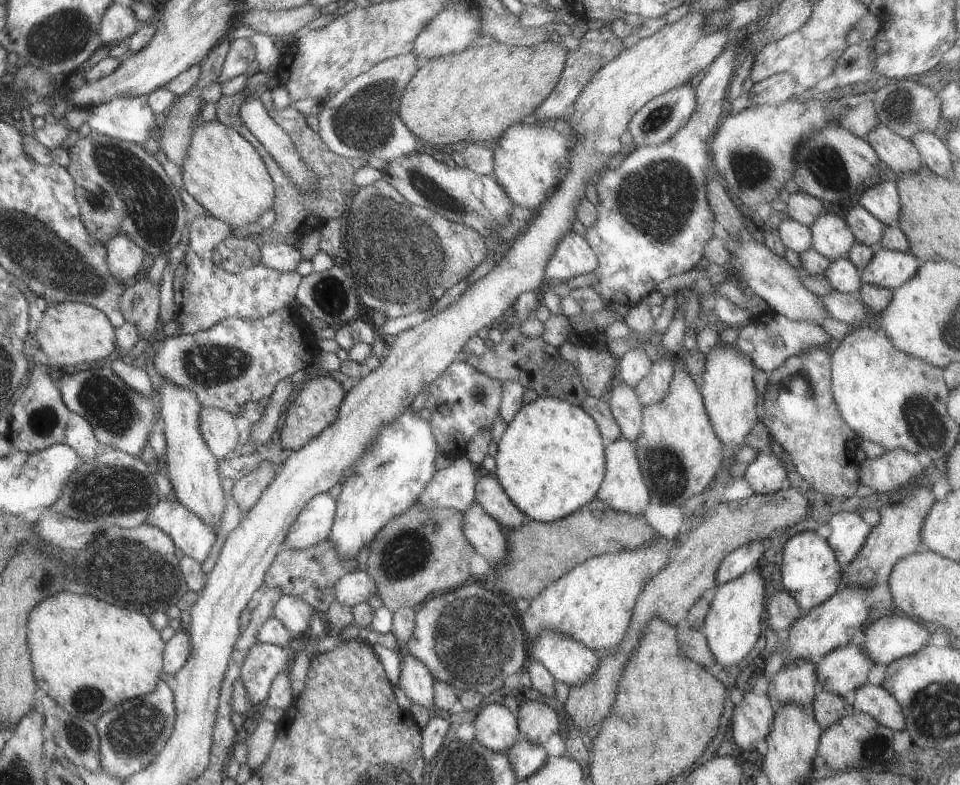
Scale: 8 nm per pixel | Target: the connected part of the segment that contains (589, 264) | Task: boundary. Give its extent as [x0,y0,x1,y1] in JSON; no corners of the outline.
[544,230,596,284]

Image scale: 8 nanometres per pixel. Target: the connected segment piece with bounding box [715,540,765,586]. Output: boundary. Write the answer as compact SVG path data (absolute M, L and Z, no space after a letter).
M755 540L733 550L719 562L715 570L715 585L726 584L744 574L745 570L756 568L761 564L764 552L763 540Z

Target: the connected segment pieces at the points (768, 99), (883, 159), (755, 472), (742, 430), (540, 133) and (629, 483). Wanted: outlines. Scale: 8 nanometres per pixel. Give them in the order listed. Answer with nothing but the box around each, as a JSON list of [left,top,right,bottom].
[[745,72,796,109],[862,124,925,174],[744,451,786,495],[699,341,759,448],[491,116,572,211],[595,438,649,516]]

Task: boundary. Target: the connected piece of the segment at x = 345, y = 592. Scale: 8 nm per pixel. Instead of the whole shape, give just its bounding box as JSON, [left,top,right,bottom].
[331,569,376,608]

